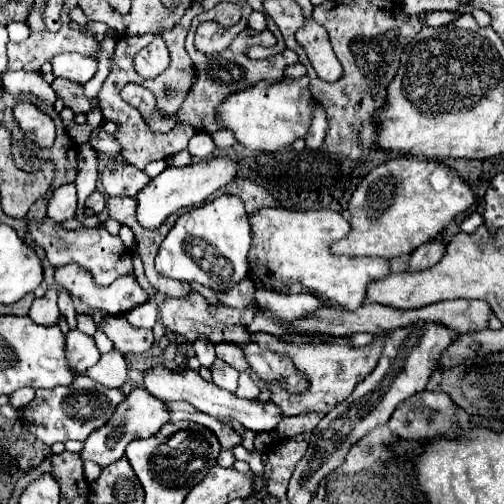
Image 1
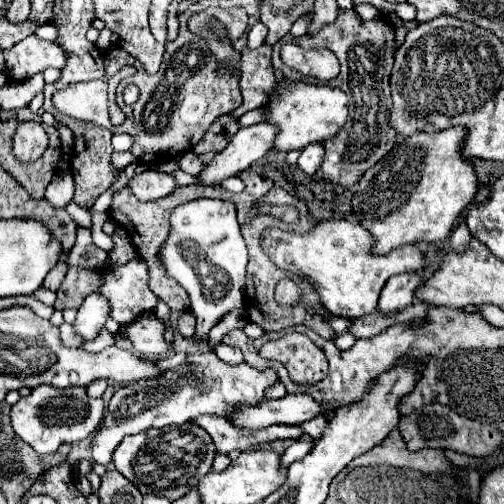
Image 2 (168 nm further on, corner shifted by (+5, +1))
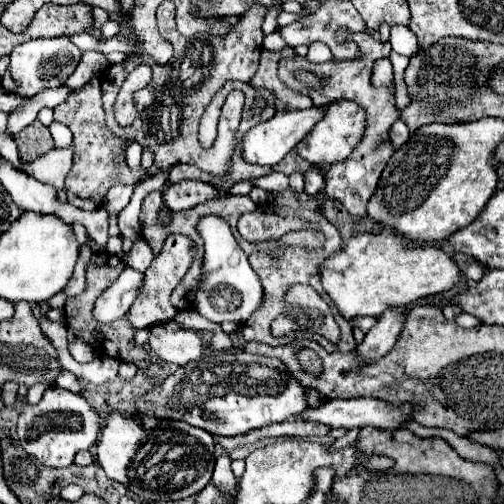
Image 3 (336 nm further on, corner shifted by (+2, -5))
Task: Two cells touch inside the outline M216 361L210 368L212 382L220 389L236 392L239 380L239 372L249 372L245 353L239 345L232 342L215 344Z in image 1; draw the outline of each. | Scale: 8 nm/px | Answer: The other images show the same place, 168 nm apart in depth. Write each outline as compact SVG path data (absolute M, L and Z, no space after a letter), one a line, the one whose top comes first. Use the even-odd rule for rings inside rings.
M222 342L215 344L215 355L224 364L230 365L230 367L236 369L238 372L249 372L248 363L244 357L245 353L239 345L235 345L232 342Z
M216 358L216 361L210 368L210 373L212 373L212 382L218 388L231 391L232 393L236 392L239 380L239 372L236 369L224 364L224 361L221 361L221 359Z

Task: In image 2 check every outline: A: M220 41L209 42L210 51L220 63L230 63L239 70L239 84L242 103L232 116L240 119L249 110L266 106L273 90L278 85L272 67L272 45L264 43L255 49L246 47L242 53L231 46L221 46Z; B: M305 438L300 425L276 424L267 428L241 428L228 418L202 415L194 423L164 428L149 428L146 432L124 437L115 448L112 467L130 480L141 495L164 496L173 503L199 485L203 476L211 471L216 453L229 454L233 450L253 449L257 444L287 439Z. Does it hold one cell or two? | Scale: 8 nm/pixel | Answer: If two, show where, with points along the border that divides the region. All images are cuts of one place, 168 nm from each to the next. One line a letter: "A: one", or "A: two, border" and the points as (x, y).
A: one
B: two, border (193, 423), (200, 425), (205, 430), (211, 438), (216, 452)

